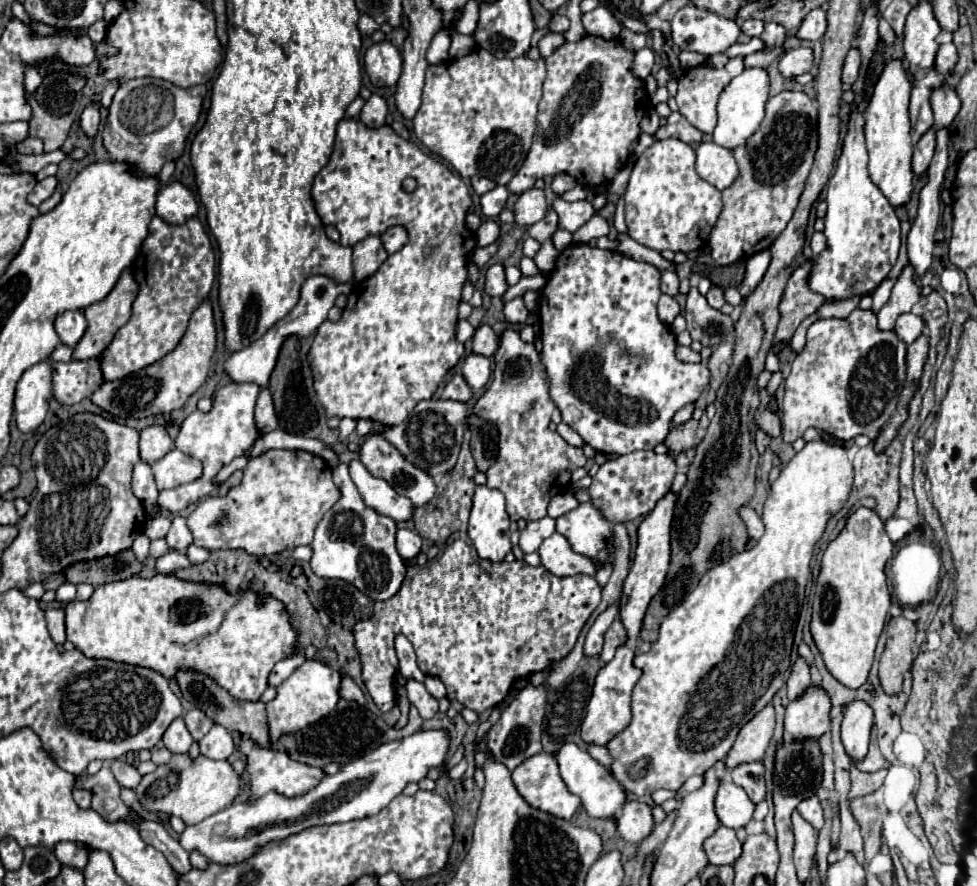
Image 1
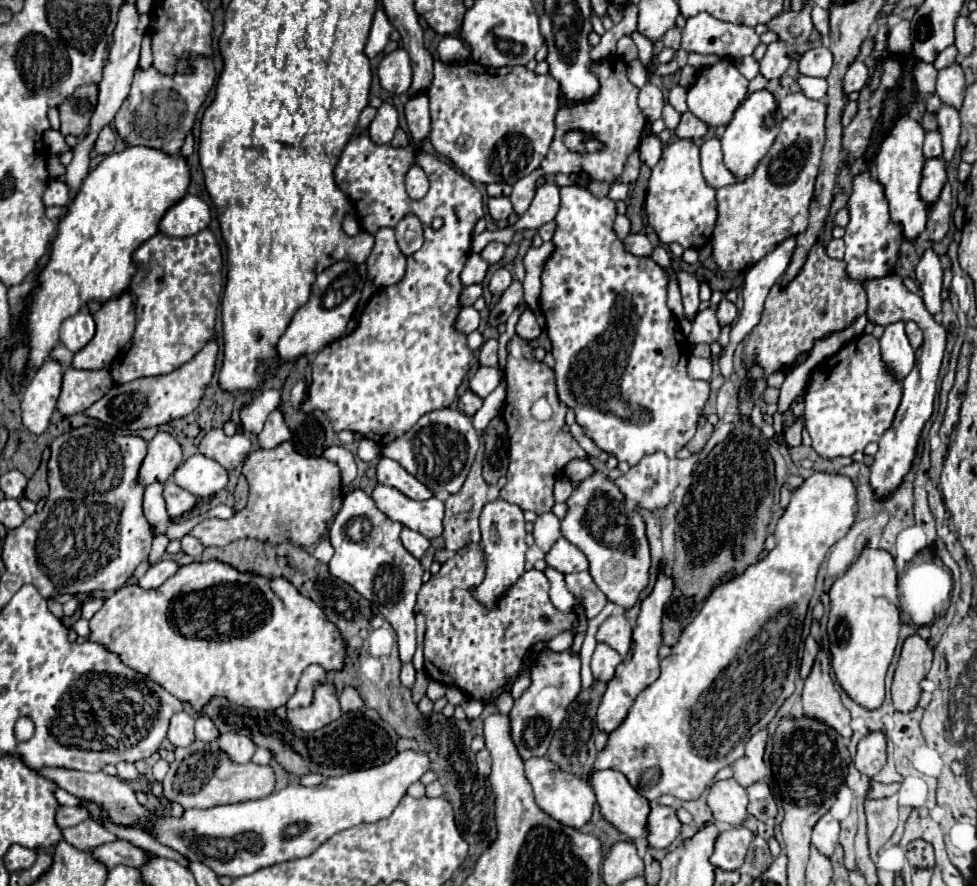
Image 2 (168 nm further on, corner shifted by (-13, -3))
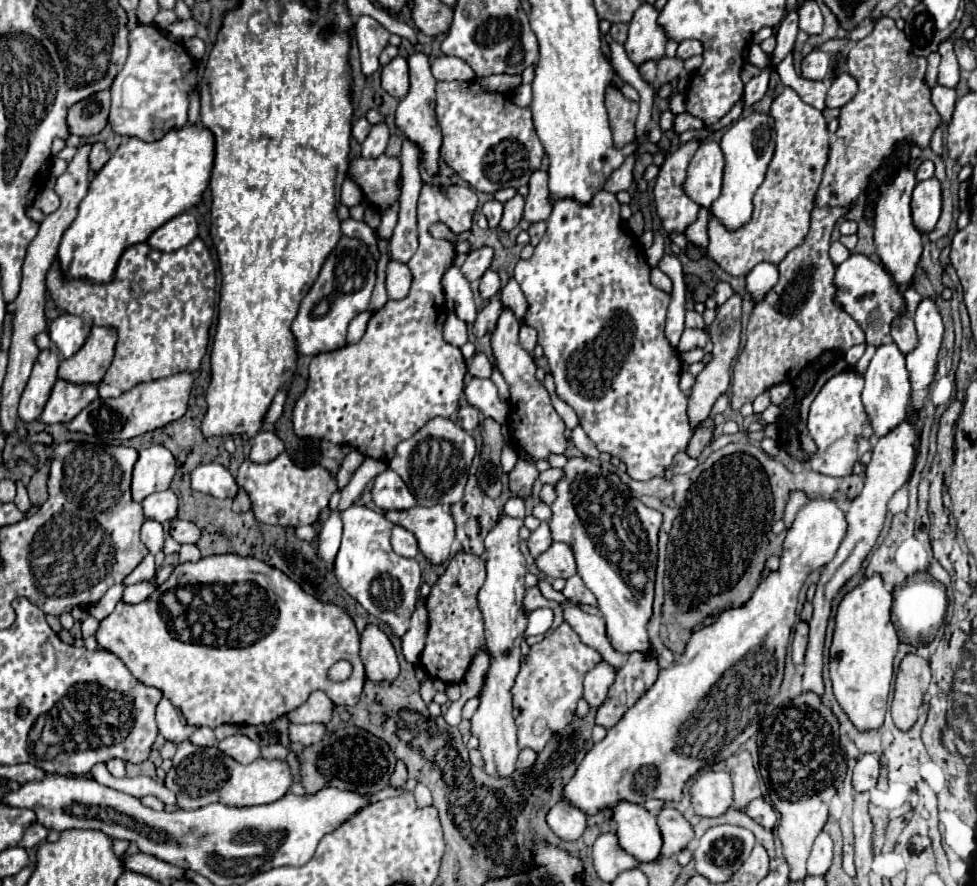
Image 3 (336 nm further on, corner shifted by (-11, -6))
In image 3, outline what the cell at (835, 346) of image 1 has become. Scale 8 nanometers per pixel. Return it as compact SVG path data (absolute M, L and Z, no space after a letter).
M848 368L830 378L810 406L808 432L816 444L816 454L810 458L810 468L826 476L846 476L858 460L858 438L872 438L866 426L866 410L862 410L862 374Z

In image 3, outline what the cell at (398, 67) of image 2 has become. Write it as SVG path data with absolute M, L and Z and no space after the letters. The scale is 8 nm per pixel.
M396 56L390 64L382 68L382 88L394 96L404 98L408 92L408 64L406 58Z

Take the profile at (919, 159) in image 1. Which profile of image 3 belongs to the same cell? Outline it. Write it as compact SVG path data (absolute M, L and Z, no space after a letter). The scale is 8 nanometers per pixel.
M928 178L916 184L912 196L912 218L920 232L930 232L940 218L942 194L938 178Z

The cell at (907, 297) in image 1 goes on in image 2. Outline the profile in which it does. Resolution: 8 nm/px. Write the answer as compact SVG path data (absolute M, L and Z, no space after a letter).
M892 323L886 327L880 339L880 355L886 365L886 373L896 381L902 381L914 367L914 349L904 333L904 323Z

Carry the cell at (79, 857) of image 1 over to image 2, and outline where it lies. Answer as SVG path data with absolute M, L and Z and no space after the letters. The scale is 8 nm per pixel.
M116 841L116 843L108 843L102 847L96 847L94 857L102 863L108 865L108 869L116 867L116 865L128 865L128 867L144 867L150 857L146 851L142 851L140 847L134 847L128 841Z

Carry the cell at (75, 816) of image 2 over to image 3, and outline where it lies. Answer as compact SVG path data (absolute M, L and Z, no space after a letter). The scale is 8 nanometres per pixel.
M32 824L28 830L26 830L26 834L24 834L24 838L22 838L22 846L24 848L32 848L32 846L36 846L36 844L40 844L40 842L44 842L46 840L46 836L48 836L48 832L50 830L46 830L46 826L38 826L38 824Z

